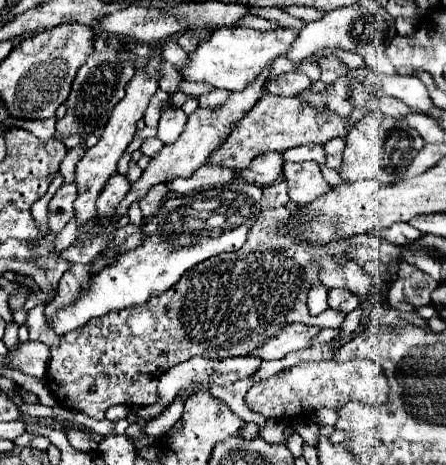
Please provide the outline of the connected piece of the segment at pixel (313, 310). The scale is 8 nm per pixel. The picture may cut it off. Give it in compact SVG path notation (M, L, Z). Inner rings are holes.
M321 282L316 283L308 292L307 306L311 315L318 315L328 309L328 290Z

